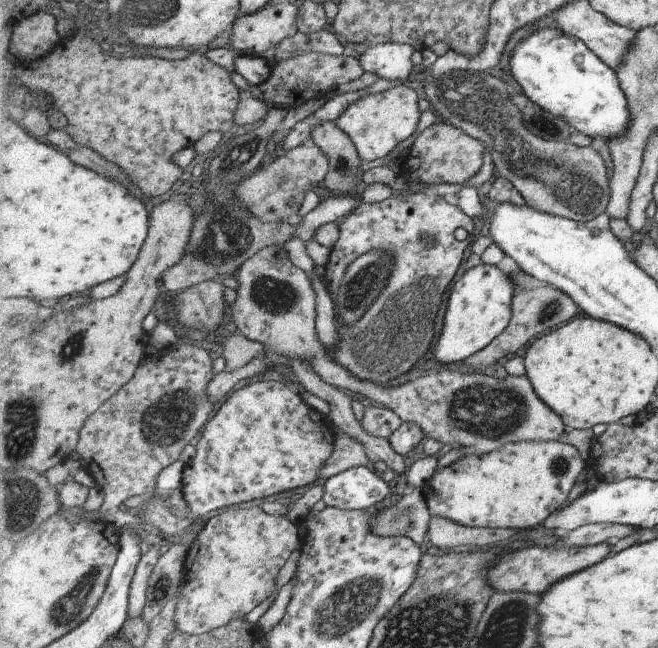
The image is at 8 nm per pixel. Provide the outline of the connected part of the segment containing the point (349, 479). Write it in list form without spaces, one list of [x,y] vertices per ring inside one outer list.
[[[366,465],[350,468],[327,479],[323,485],[326,506],[349,510],[368,510],[381,505],[394,489]]]

